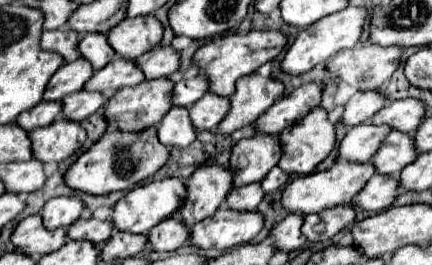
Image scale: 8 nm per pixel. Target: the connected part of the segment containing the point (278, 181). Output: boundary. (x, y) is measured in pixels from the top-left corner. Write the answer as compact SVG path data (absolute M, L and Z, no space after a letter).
M273 167L273 169L267 173L267 177L261 181L261 187L263 187L265 193L273 193L273 191L285 187L287 181L289 181L289 175L287 175L285 171L281 171L279 167Z

